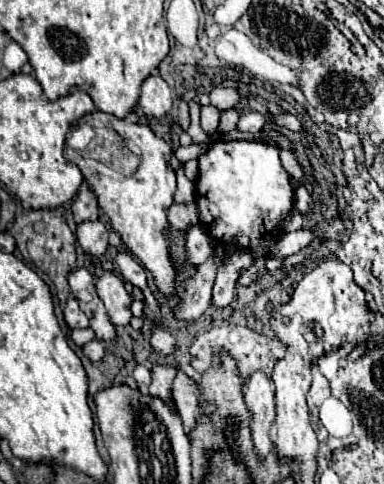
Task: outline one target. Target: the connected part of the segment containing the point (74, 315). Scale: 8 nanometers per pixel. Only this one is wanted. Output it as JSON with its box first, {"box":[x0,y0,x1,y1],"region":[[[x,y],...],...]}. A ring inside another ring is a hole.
{"box":[64,296,88,328],"region":[[[74,296],[68,298],[66,308],[64,308],[64,320],[70,328],[88,328],[88,318],[86,314],[80,310],[78,300]]]}

